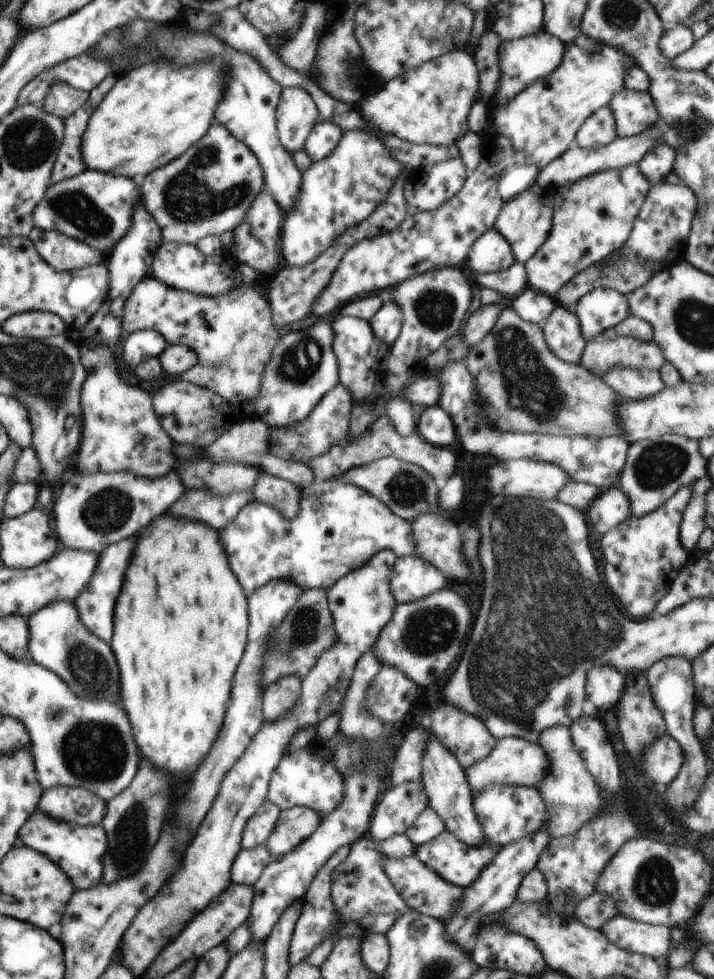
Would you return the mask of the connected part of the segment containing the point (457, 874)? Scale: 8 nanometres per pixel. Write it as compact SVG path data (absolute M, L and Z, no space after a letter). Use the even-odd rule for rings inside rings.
M444 830L437 838L416 846L414 857L418 858L424 866L428 866L432 872L436 872L440 878L444 878L444 882L450 882L452 886L464 889L480 877L482 870L492 862L492 858L496 858L496 854L500 850L488 840L482 846L466 846L464 842L456 840L456 836L452 832Z

